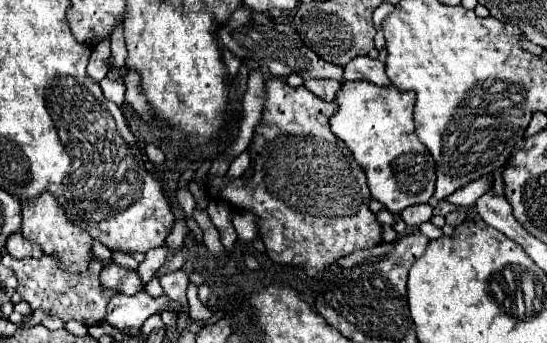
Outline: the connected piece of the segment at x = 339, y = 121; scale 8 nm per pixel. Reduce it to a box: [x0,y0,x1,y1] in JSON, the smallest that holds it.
[331,82,435,214]

